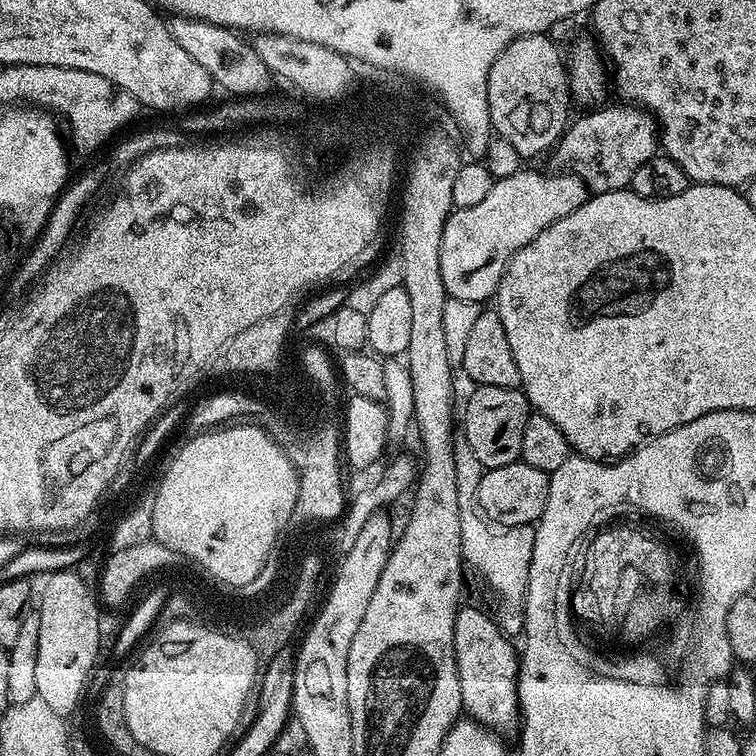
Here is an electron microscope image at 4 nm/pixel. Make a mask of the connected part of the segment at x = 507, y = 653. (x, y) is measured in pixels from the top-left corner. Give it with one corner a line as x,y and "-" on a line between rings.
461,606
454,618
456,669
460,679
460,703
471,719
497,734
515,733
520,726
518,648
504,637
505,629
480,608

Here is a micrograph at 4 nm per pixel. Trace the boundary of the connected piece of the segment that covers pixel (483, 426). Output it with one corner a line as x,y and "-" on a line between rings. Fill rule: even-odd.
482,384
471,390
473,392
464,404
462,428
470,440
475,457
480,460
484,470
503,470
509,464
517,463
522,450
522,430
526,430
526,422
530,415
528,397
520,388

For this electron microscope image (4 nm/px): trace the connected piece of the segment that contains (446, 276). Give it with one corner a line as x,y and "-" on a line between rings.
521,170
495,181
490,194
486,194
482,202
477,202
475,206
469,208
455,209
442,230
440,261
445,293
451,299
475,304
485,302
484,300
491,301
500,286
500,280
508,268
508,263
512,261
517,250
526,246
538,234
542,234
542,230
546,230
554,222
566,218
566,214
574,214
574,210
578,210
578,206
585,204
588,199
590,199
588,185
579,176
567,170
556,170
553,176
548,172

